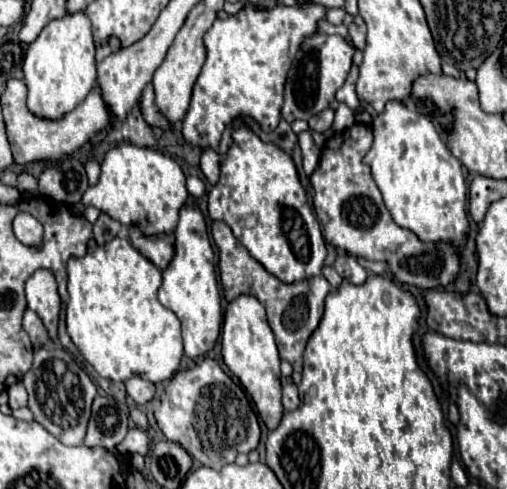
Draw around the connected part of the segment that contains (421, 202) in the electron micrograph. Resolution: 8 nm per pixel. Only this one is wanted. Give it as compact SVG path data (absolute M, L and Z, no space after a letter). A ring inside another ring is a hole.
M389 100L385 110L373 118L373 138L373 146L363 162L371 168L393 220L425 242L445 240L453 242L453 246L463 246L469 230L465 212L467 188L461 162L451 156L435 124L413 106Z

